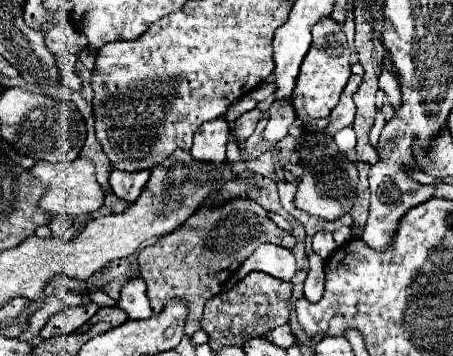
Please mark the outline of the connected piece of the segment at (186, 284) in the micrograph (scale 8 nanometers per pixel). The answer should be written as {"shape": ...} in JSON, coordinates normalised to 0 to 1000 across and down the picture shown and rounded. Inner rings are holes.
{"shape":[[[517,559],[494,570],[490,581],[442,587],[384,654],[353,666],[344,688],[322,694],[305,711],[309,772],[327,806],[322,823],[336,874],[353,885],[358,862],[375,840],[415,846],[419,879],[406,935],[424,947],[442,919],[450,851],[486,823],[486,806],[525,761],[525,750],[578,677],[623,688],[631,699],[649,699],[653,688],[653,671],[640,654],[623,649],[596,615],[596,598],[561,559]]]}

